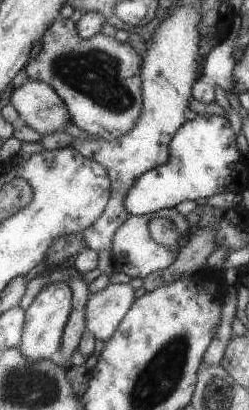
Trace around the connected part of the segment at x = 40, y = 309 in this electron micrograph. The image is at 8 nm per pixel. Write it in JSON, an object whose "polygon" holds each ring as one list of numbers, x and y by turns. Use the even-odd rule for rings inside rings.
{"polygon":[[67,283,50,284,44,287,26,309,22,339,18,346,19,352,27,360,47,360,59,350,62,334,72,309,72,290]]}

